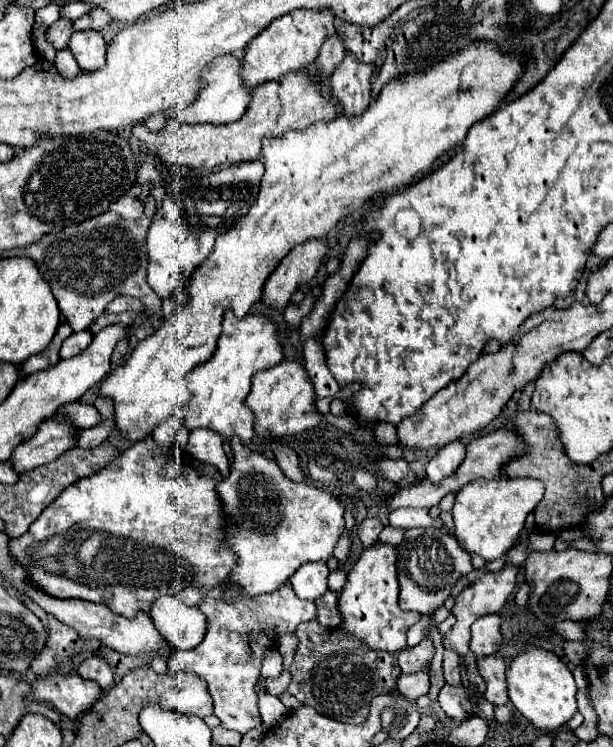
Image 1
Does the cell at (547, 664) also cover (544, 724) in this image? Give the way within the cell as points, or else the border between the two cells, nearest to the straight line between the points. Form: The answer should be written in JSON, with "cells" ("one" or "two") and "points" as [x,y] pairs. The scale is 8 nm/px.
{"cells":"one","points":[[535,669],[527,704]]}

